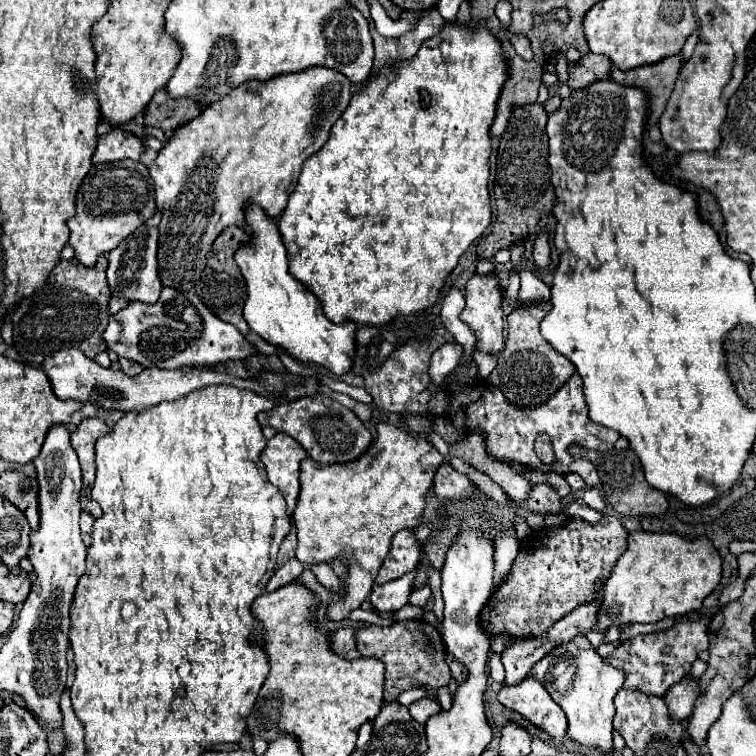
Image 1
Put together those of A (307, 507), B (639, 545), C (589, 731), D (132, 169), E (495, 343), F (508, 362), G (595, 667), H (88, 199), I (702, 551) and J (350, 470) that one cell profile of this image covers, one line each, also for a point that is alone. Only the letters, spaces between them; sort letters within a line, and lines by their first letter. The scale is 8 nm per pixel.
A J
B I
C G
D H
E
F

